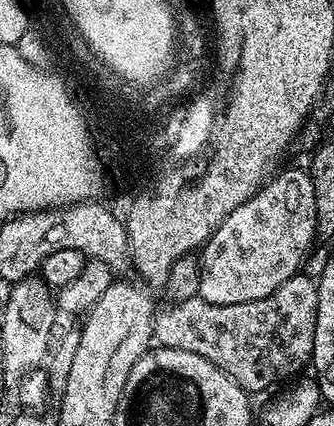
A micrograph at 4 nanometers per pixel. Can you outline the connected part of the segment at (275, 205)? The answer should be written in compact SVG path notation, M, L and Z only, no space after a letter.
M287 168L281 172L272 175L249 202L237 206L237 210L228 214L203 245L199 261L201 286L198 296L205 302L229 304L268 298L287 279L301 272L302 264L317 241L317 202L313 194L313 182L310 171L304 169L302 172L299 168Z

